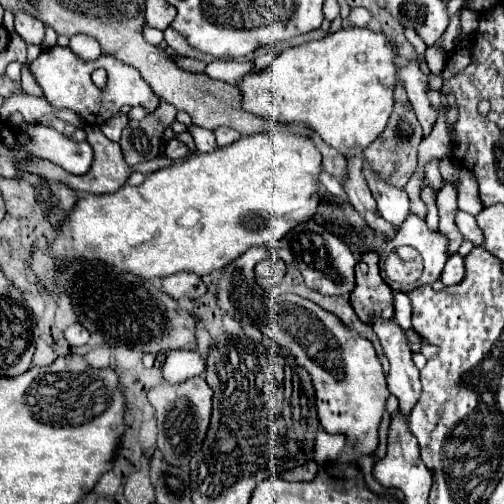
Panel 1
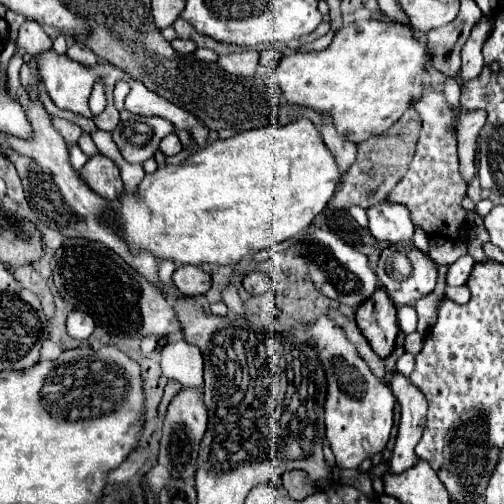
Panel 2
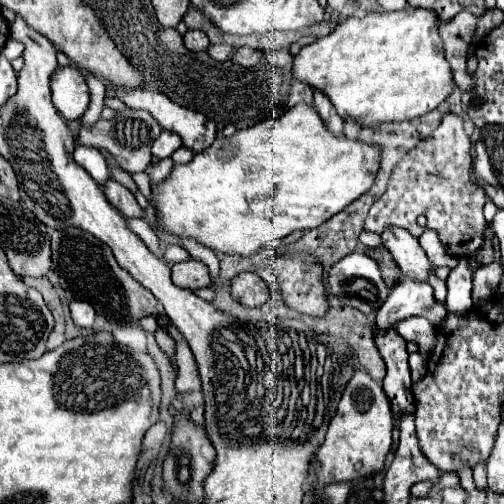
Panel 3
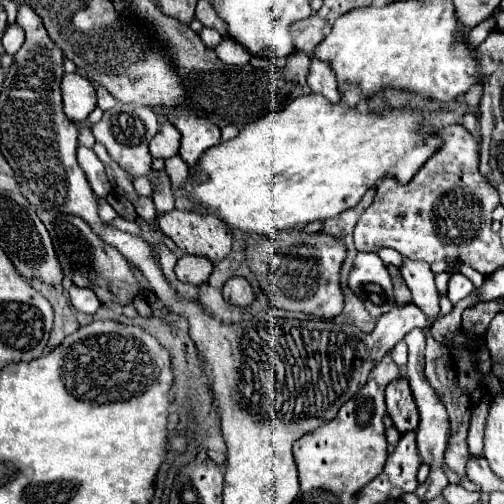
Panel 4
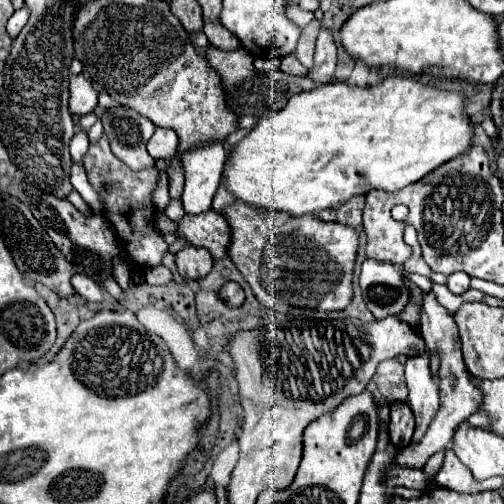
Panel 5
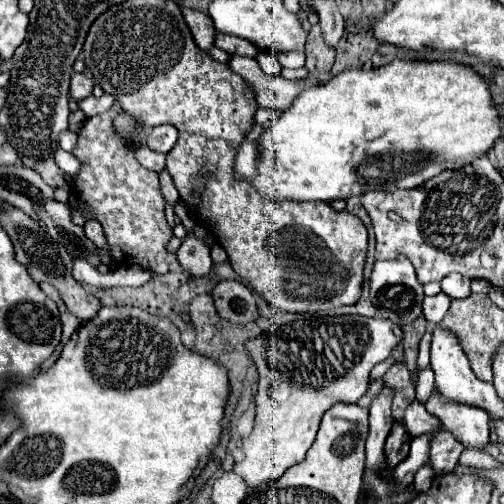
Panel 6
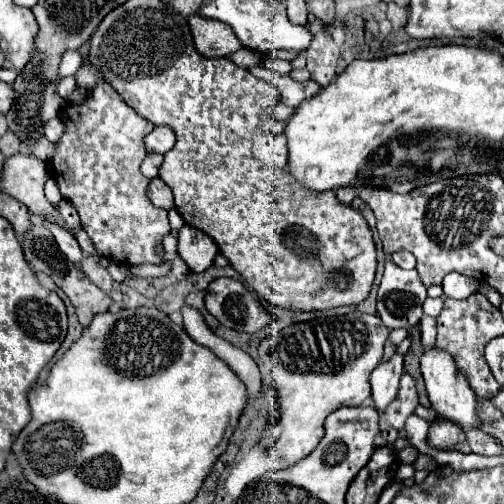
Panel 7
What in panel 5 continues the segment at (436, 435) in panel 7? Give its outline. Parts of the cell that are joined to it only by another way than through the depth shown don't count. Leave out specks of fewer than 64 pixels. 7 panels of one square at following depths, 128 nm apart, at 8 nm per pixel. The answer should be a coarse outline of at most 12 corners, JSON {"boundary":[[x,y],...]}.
{"boundary":[[446,450],[436,452],[422,470],[434,476],[444,462]]}

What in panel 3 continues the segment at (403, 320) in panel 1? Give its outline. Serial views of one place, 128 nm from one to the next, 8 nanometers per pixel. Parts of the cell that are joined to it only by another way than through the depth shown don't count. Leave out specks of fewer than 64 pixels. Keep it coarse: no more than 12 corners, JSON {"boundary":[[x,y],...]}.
{"boundary":[[410,318],[396,332],[418,346],[426,360],[436,344],[436,328],[424,318]]}

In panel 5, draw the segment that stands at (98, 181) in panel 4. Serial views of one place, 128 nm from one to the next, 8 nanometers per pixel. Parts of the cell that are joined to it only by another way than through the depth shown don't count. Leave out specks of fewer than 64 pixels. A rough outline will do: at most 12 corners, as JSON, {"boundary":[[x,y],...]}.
{"boundary":[[84,130],[70,140],[72,160],[82,164],[90,142]]}

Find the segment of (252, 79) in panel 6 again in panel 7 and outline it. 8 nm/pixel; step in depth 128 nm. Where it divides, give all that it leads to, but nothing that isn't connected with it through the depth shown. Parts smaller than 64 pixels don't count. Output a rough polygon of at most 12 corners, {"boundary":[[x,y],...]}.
{"boundary":[[252,66],[256,78],[274,84],[282,102],[298,108],[317,95],[321,86],[312,79],[296,82],[288,74]]}

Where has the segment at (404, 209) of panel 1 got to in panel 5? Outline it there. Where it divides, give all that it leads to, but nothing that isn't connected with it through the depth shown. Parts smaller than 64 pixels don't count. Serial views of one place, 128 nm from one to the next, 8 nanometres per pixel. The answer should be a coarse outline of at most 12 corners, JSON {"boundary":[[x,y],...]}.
{"boundary":[[434,294],[424,296],[420,332],[440,356],[440,408],[402,468],[424,468],[450,432],[482,406],[462,360],[458,326]]}

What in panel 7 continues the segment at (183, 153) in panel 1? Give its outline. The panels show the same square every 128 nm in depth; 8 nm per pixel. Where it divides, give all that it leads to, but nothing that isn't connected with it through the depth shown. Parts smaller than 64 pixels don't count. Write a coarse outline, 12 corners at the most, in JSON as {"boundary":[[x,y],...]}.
{"boundary":[[154,128],[144,146],[152,154],[166,154],[176,142],[170,128]]}

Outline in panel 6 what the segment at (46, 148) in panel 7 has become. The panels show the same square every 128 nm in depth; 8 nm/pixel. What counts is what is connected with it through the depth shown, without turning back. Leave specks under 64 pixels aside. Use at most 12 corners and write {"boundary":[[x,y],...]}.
{"boundary":[[66,150],[54,152],[56,164],[76,176],[80,162]]}

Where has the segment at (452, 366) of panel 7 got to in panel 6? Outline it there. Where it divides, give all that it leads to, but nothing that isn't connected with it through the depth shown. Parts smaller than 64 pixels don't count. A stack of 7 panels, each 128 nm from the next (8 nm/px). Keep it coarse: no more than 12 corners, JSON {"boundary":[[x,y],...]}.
{"boundary":[[434,390],[426,410],[466,448],[490,442],[482,408],[446,400]]}

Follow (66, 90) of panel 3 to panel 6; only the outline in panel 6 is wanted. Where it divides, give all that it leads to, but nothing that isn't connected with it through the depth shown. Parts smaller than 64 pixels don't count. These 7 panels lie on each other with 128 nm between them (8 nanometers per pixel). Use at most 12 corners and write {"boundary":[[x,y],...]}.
{"boundary":[[72,74],[70,96],[78,102],[92,94],[92,80]]}

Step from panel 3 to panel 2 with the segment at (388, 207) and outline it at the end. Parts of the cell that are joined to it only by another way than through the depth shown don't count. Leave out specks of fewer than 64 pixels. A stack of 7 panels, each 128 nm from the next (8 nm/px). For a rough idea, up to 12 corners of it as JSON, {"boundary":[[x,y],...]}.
{"boundary":[[432,88],[414,104],[422,134],[384,198],[428,236],[462,238],[454,110]]}

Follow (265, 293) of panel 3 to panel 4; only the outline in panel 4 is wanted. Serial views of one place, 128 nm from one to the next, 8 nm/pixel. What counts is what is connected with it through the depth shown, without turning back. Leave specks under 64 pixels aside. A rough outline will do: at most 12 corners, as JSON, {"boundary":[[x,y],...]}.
{"boundary":[[230,278],[222,294],[236,306],[250,306],[252,288],[244,278]]}

